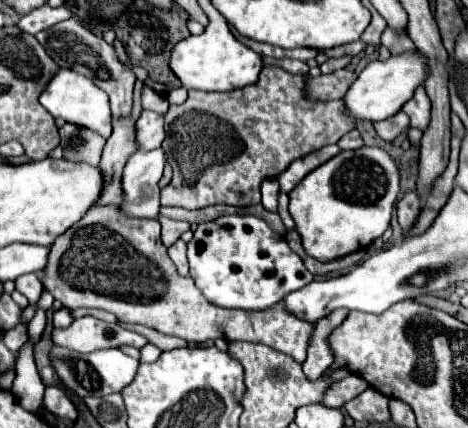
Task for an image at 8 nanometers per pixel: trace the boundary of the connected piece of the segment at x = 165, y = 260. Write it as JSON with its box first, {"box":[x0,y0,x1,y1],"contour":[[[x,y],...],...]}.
{"box":[44,205,314,363],"contour":[[[116,205],[90,209],[58,239],[58,257],[48,259],[44,287],[66,309],[104,309],[114,313],[118,321],[142,323],[186,341],[204,343],[208,339],[226,339],[262,343],[294,357],[298,363],[306,359],[308,339],[314,329],[312,323],[288,315],[282,303],[276,303],[270,311],[224,309],[208,303],[196,289],[192,277],[178,275],[160,241],[158,219],[128,219]]]}

